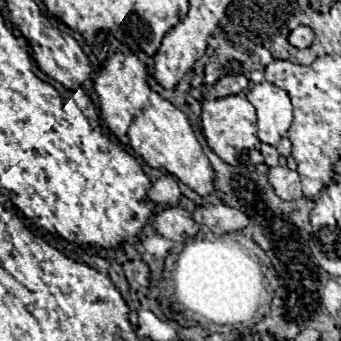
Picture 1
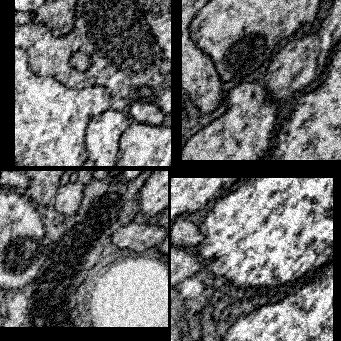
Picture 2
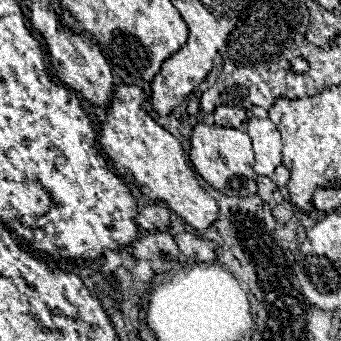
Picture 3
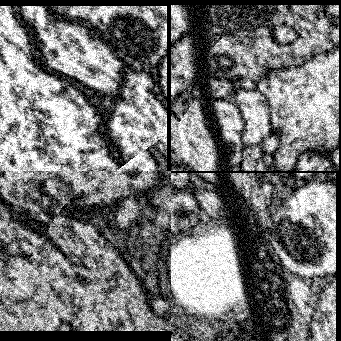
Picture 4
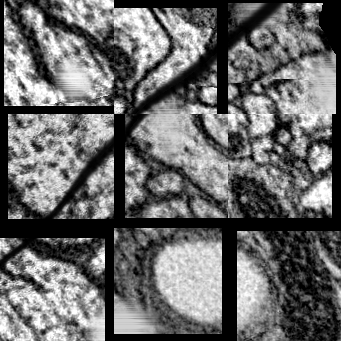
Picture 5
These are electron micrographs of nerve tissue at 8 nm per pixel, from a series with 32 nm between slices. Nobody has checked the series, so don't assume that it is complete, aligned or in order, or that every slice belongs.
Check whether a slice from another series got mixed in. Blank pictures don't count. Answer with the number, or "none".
none

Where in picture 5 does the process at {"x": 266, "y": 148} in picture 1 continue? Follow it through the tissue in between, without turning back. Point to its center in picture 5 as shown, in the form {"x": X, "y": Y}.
{"x": 262, "y": 148}

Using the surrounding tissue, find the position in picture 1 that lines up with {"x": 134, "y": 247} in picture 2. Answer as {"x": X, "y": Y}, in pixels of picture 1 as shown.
{"x": 220, "y": 229}

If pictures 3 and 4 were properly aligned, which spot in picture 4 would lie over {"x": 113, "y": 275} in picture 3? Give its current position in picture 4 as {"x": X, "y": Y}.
{"x": 130, "y": 224}

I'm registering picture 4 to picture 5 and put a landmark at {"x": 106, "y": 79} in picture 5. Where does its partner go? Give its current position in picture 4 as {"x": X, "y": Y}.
{"x": 113, "y": 68}

